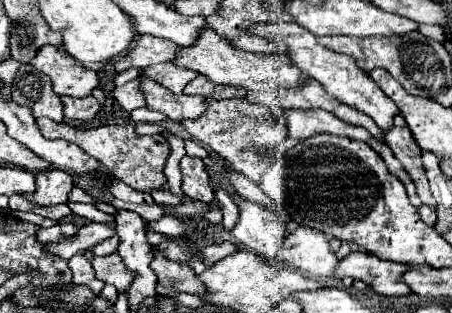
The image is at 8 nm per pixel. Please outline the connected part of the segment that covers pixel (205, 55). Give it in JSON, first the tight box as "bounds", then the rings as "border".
{"bounds":[174,28,304,92],"border":[[[206,28],[206,32],[198,36],[198,44],[192,44],[190,48],[180,48],[178,60],[174,62],[180,68],[196,70],[198,74],[206,76],[214,84],[230,84],[234,88],[246,88],[250,92],[268,92],[268,90],[278,90],[282,86],[294,88],[304,76],[290,62],[286,54],[252,54],[252,52],[234,48],[210,28]]]}

